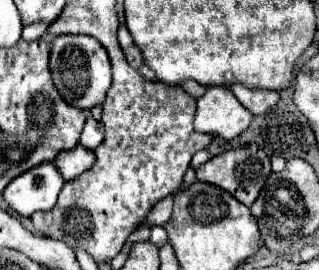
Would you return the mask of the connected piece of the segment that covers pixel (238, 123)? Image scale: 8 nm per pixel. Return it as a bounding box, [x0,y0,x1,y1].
[195,86,253,140]

